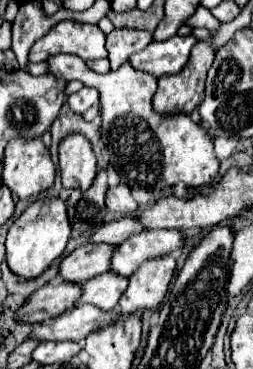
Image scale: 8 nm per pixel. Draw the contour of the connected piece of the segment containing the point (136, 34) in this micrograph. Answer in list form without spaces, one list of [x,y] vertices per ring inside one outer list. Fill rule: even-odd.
[[[114,29],[106,37],[106,49],[108,49],[108,59],[112,69],[118,69],[122,63],[126,63],[136,51],[142,51],[152,42],[152,33],[138,29]]]

